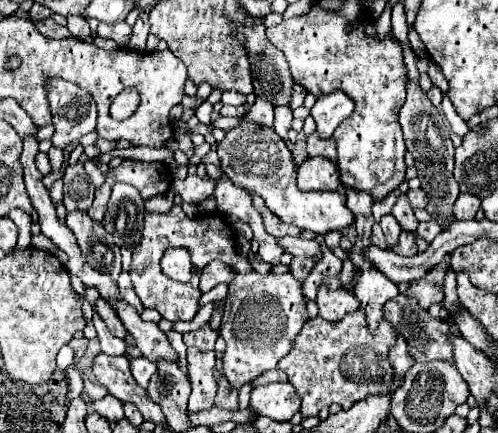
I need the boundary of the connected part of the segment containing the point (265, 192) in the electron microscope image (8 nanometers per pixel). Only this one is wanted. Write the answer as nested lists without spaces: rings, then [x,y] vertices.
[[[242,119],[236,127],[226,131],[226,137],[218,143],[216,153],[220,157],[220,167],[226,173],[226,177],[236,187],[260,195],[266,201],[266,207],[276,217],[280,217],[280,221],[288,225],[296,225],[300,229],[310,229],[320,235],[328,231],[342,231],[344,227],[352,225],[354,215],[344,205],[344,193],[300,191],[296,187],[294,157],[274,129]]]

